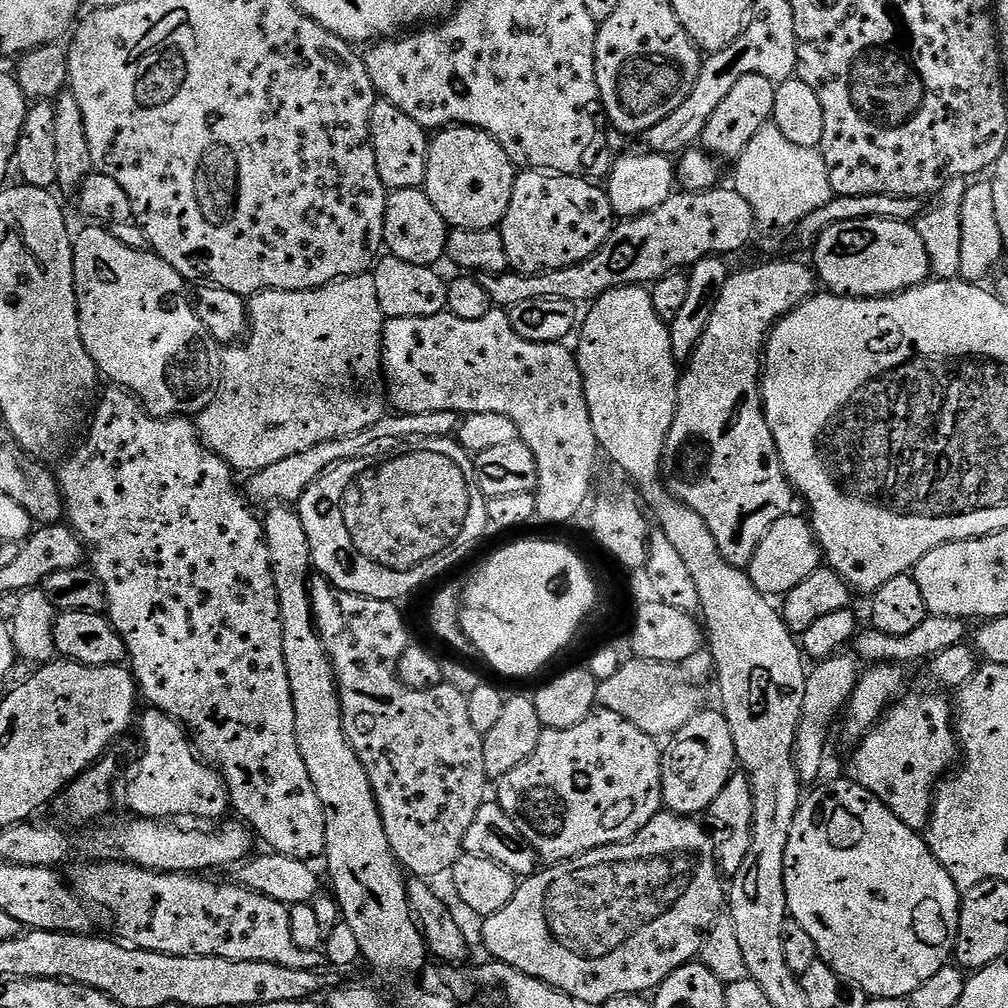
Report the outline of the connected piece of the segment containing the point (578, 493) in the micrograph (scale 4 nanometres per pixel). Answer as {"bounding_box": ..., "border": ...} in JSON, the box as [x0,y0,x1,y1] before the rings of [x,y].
{"bounding_box":[380,310,598,524],"border":[[[447,310],[427,316],[426,318],[394,318],[393,320],[385,319],[384,337],[380,347],[380,363],[382,365],[382,377],[388,383],[387,399],[390,401],[393,409],[401,413],[412,413],[414,415],[425,415],[428,412],[436,411],[454,411],[459,414],[506,414],[514,426],[518,426],[518,434],[530,450],[538,454],[538,463],[540,466],[540,476],[536,480],[534,495],[536,497],[536,516],[544,519],[548,524],[564,524],[567,520],[572,520],[580,512],[580,507],[584,503],[587,505],[588,491],[592,488],[592,474],[596,470],[596,456],[598,457],[598,445],[594,438],[594,426],[590,422],[590,410],[586,402],[584,393],[584,379],[580,373],[580,365],[577,364],[575,355],[571,351],[564,349],[563,343],[559,344],[535,344],[526,342],[526,338],[518,338],[514,334],[514,326],[510,322],[507,311],[494,310],[486,314],[486,318],[477,318],[474,322],[466,322],[466,318],[458,318],[452,312]]]}

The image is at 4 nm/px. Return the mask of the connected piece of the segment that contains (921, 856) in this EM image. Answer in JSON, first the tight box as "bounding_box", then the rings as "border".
{"bounding_box":[784,778,962,1000],"border":[[[841,778],[841,780],[832,780],[832,781],[830,781],[830,782],[829,782],[829,784],[824,784],[824,785],[823,785],[823,784],[824,784],[824,783],[821,783],[821,784],[820,784],[820,785],[819,785],[819,786],[816,786],[816,787],[820,787],[820,786],[821,786],[821,788],[816,788],[816,789],[814,789],[814,790],[813,790],[813,792],[812,792],[812,793],[810,793],[810,794],[809,794],[809,796],[808,796],[808,793],[807,793],[807,795],[805,795],[805,796],[804,796],[804,797],[803,797],[803,799],[801,799],[801,802],[800,802],[800,809],[799,809],[799,810],[798,810],[798,814],[794,814],[794,822],[793,822],[793,823],[792,823],[792,825],[791,825],[791,826],[790,826],[790,834],[789,834],[789,835],[788,835],[788,841],[787,841],[787,842],[786,842],[786,854],[785,854],[785,855],[784,855],[784,893],[785,893],[785,894],[786,894],[786,902],[787,902],[787,903],[788,903],[788,916],[789,916],[789,917],[791,917],[791,919],[793,919],[793,920],[796,920],[796,921],[797,921],[797,922],[798,922],[798,926],[802,926],[802,930],[806,930],[806,934],[810,934],[810,938],[814,938],[814,946],[815,946],[815,947],[816,947],[816,955],[817,955],[817,957],[819,957],[819,959],[821,959],[821,960],[823,960],[823,961],[824,961],[824,963],[825,963],[825,964],[829,964],[829,965],[830,965],[830,967],[831,967],[831,968],[832,968],[832,969],[833,969],[833,970],[834,970],[834,971],[835,971],[835,972],[836,972],[836,973],[837,973],[837,974],[839,974],[839,976],[840,976],[840,977],[842,977],[842,979],[844,979],[844,980],[849,980],[849,981],[850,981],[850,983],[852,983],[852,984],[857,984],[857,986],[858,986],[858,987],[859,987],[859,988],[861,988],[861,990],[863,990],[863,991],[864,991],[864,993],[866,993],[866,995],[867,995],[867,996],[868,996],[868,997],[870,997],[870,998],[875,998],[875,999],[878,999],[878,1000],[881,1000],[881,999],[882,999],[882,998],[894,998],[894,999],[895,999],[895,1000],[902,1000],[902,999],[905,999],[905,998],[910,998],[910,997],[912,997],[912,995],[913,995],[913,994],[914,994],[914,990],[918,990],[918,986],[922,986],[922,982],[926,982],[926,981],[927,981],[927,980],[929,980],[929,978],[930,978],[930,977],[932,977],[932,976],[933,976],[933,974],[938,974],[938,970],[942,970],[942,969],[943,969],[943,968],[944,968],[944,965],[945,965],[945,964],[947,964],[947,963],[949,963],[949,960],[950,960],[950,957],[951,957],[951,956],[952,956],[952,955],[953,955],[953,952],[954,952],[954,948],[953,948],[953,945],[952,945],[952,943],[953,943],[953,940],[954,940],[954,937],[955,937],[955,936],[956,936],[956,935],[957,935],[957,932],[958,932],[958,929],[959,929],[959,927],[960,927],[960,902],[961,902],[961,899],[962,899],[962,892],[961,892],[961,889],[959,889],[959,888],[957,888],[957,886],[956,886],[956,883],[955,883],[955,882],[954,882],[954,878],[950,878],[950,874],[946,874],[946,870],[945,870],[945,869],[944,869],[944,867],[943,867],[943,866],[942,866],[942,862],[938,862],[938,858],[934,858],[934,854],[933,854],[933,853],[932,853],[932,852],[931,852],[931,850],[929,850],[929,848],[928,848],[928,841],[927,841],[927,839],[925,839],[925,837],[924,837],[924,836],[923,836],[923,835],[921,835],[921,833],[919,833],[919,832],[916,832],[916,831],[914,831],[914,830],[913,830],[913,829],[912,829],[912,828],[911,828],[911,827],[910,827],[910,826],[906,826],[906,825],[905,825],[905,824],[903,824],[903,822],[901,822],[901,821],[900,821],[900,820],[899,820],[899,819],[898,819],[898,818],[894,818],[894,814],[893,814],[893,813],[892,813],[892,812],[891,812],[891,811],[890,811],[890,810],[889,810],[889,809],[888,809],[888,808],[887,808],[887,807],[886,807],[886,805],[884,805],[884,803],[882,803],[882,802],[881,802],[881,800],[879,800],[879,799],[878,799],[878,798],[874,798],[874,794],[870,794],[870,790],[866,790],[866,789],[865,789],[865,788],[863,788],[863,787],[862,787],[862,786],[858,786],[858,785],[857,785],[857,784],[855,784],[855,783],[854,783],[854,782],[853,782],[853,780],[850,780],[850,779],[847,779],[847,778]]]}

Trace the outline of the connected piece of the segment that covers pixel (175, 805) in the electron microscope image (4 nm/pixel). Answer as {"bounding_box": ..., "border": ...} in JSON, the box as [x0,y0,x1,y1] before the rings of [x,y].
{"bounding_box":[124,710,230,822],"border":[[[148,710],[142,716],[138,728],[140,724],[144,753],[133,766],[124,788],[124,804],[132,811],[129,813],[145,820],[199,818],[204,822],[219,821],[223,817],[220,815],[230,808],[228,789],[224,787],[219,771],[201,759],[179,720],[155,710]]]}

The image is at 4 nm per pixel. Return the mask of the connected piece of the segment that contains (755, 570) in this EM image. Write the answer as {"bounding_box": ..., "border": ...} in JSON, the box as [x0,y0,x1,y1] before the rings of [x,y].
{"bounding_box":[746,515,822,598],"border":[[[799,515],[778,518],[778,522],[774,522],[774,526],[766,530],[746,571],[758,591],[769,598],[780,598],[794,590],[798,582],[806,582],[806,578],[810,578],[810,574],[814,574],[814,570],[820,567],[822,553],[820,543],[816,541],[816,533],[812,531],[811,523],[803,515]]]}

